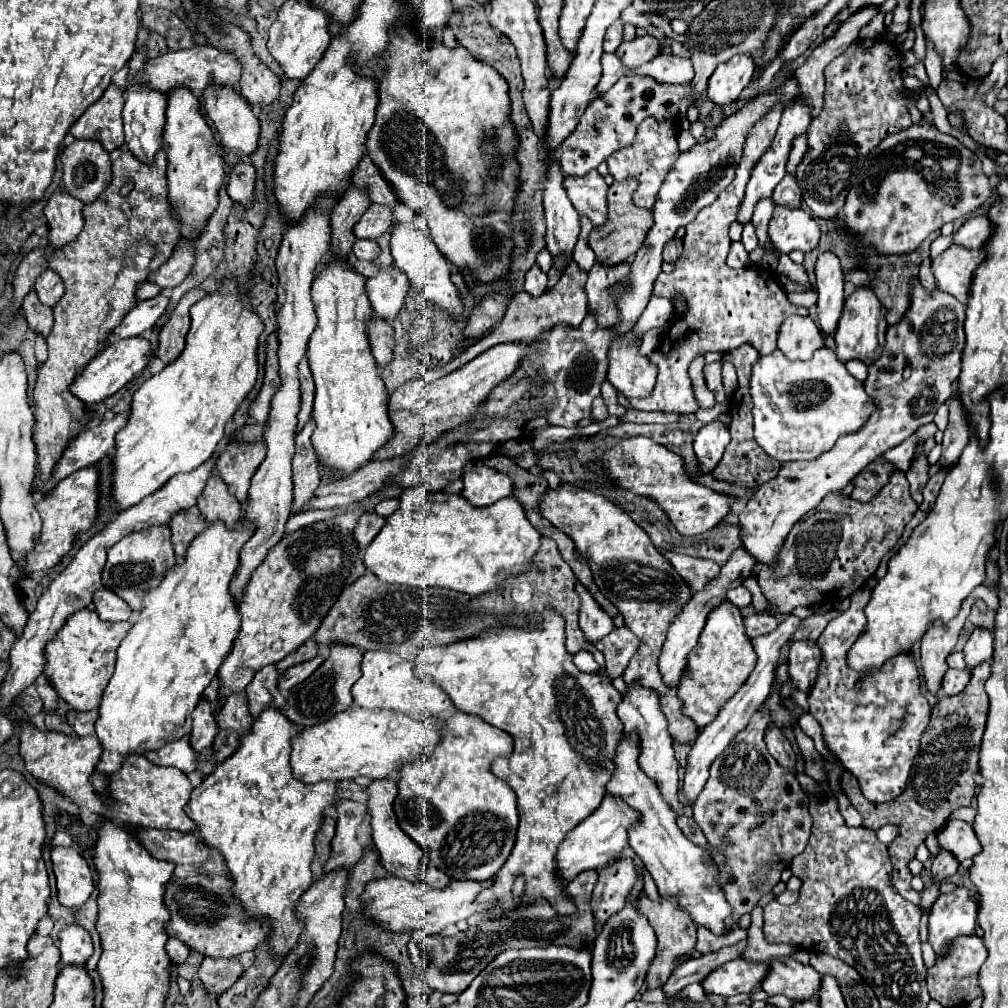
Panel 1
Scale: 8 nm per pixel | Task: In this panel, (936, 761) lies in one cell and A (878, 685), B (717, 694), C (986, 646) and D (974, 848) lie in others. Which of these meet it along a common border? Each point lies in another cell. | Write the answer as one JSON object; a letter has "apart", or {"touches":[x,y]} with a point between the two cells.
{"A":{"touches":[908,776]},"B":"apart","C":{"touches":[979,665]},"D":{"touches":[943,825]}}

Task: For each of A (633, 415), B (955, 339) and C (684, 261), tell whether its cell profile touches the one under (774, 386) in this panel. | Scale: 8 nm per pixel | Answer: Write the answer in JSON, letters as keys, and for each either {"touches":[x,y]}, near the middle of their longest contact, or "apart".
{"A":"apart","B":{"touches":[841,435]},"C":{"touches":[769,353]}}

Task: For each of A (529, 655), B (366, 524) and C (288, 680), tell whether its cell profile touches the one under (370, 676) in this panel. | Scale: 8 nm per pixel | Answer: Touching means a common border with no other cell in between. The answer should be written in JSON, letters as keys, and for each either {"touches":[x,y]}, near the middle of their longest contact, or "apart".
{"A":{"touches":[414,670]},"B":"apart","C":"apart"}

